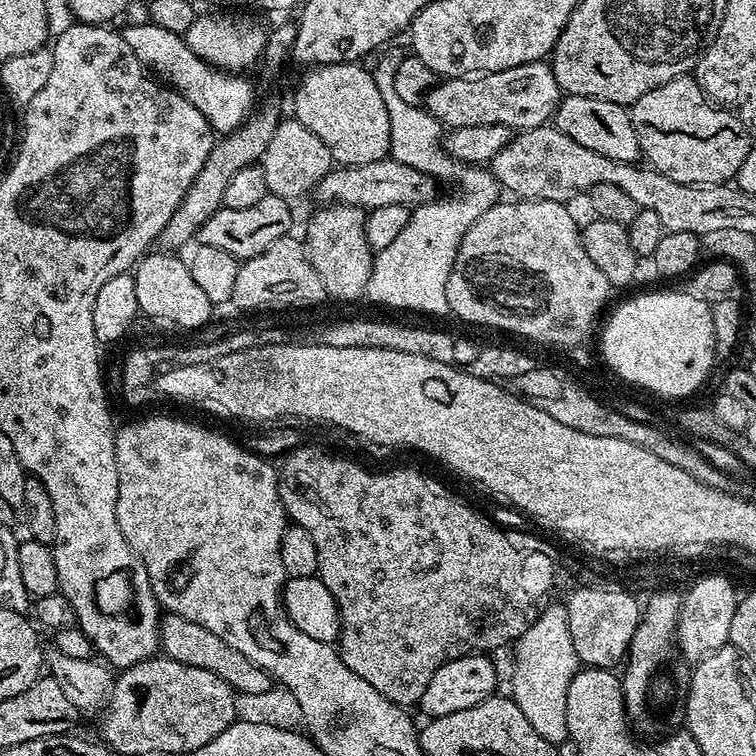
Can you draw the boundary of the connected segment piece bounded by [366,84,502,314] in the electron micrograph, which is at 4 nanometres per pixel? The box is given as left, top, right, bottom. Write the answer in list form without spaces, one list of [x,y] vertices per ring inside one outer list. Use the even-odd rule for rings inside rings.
[[[380,84],[382,102],[386,102],[386,114],[390,114],[391,159],[406,166],[414,166],[434,177],[453,176],[460,183],[461,196],[448,196],[421,204],[409,215],[406,230],[386,246],[386,250],[375,253],[372,273],[366,293],[367,299],[388,308],[409,308],[412,312],[448,312],[446,282],[456,261],[458,246],[486,210],[490,210],[501,199],[502,189],[495,176],[484,166],[461,166],[444,151],[442,125],[428,113],[427,107],[410,106],[398,98],[394,84]]]

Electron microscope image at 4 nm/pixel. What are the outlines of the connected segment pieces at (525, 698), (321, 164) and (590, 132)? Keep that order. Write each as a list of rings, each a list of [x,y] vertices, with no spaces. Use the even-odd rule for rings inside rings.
[[[549,603],[544,613],[527,628],[520,639],[515,641],[516,648],[516,669],[512,672],[511,699],[516,701],[518,710],[526,714],[526,722],[546,738],[546,742],[554,745],[561,745],[569,739],[568,727],[566,726],[566,690],[570,690],[570,682],[576,677],[581,667],[578,654],[574,650],[574,638],[570,638],[570,618],[567,607],[563,603]]]
[[[294,118],[281,119],[274,130],[265,154],[258,161],[261,170],[266,174],[266,186],[271,195],[289,202],[296,202],[299,196],[304,196],[315,189],[318,182],[327,172],[332,171],[334,161],[326,142],[318,138],[318,134],[310,134],[302,122]]]
[[[565,95],[556,107],[554,126],[565,132],[574,142],[618,162],[636,164],[641,159],[640,139],[634,128],[631,111],[618,102],[606,102],[606,98]]]

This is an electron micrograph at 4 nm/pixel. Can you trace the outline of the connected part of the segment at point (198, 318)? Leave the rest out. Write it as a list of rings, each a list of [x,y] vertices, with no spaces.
[[[159,250],[149,251],[140,257],[134,269],[134,291],[138,293],[138,306],[141,313],[146,316],[152,316],[153,319],[165,324],[177,324],[180,328],[200,328],[214,312],[214,305],[210,298],[206,298],[205,292],[194,282],[194,274],[190,274],[187,263],[183,259],[179,260],[179,255],[169,254],[167,251]]]

